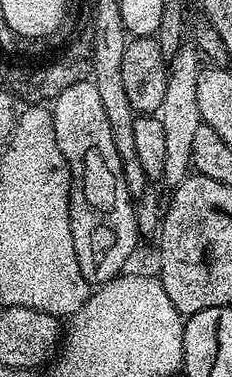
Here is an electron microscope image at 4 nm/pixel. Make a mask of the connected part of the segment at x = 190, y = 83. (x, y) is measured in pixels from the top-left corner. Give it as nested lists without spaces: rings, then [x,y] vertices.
[[[191,46],[180,47],[177,54],[169,60],[165,99],[162,100],[157,113],[161,126],[165,126],[165,174],[162,179],[164,185],[180,184],[192,171],[193,138],[197,126],[204,124],[201,109],[197,106],[197,74],[200,67],[201,57]]]

